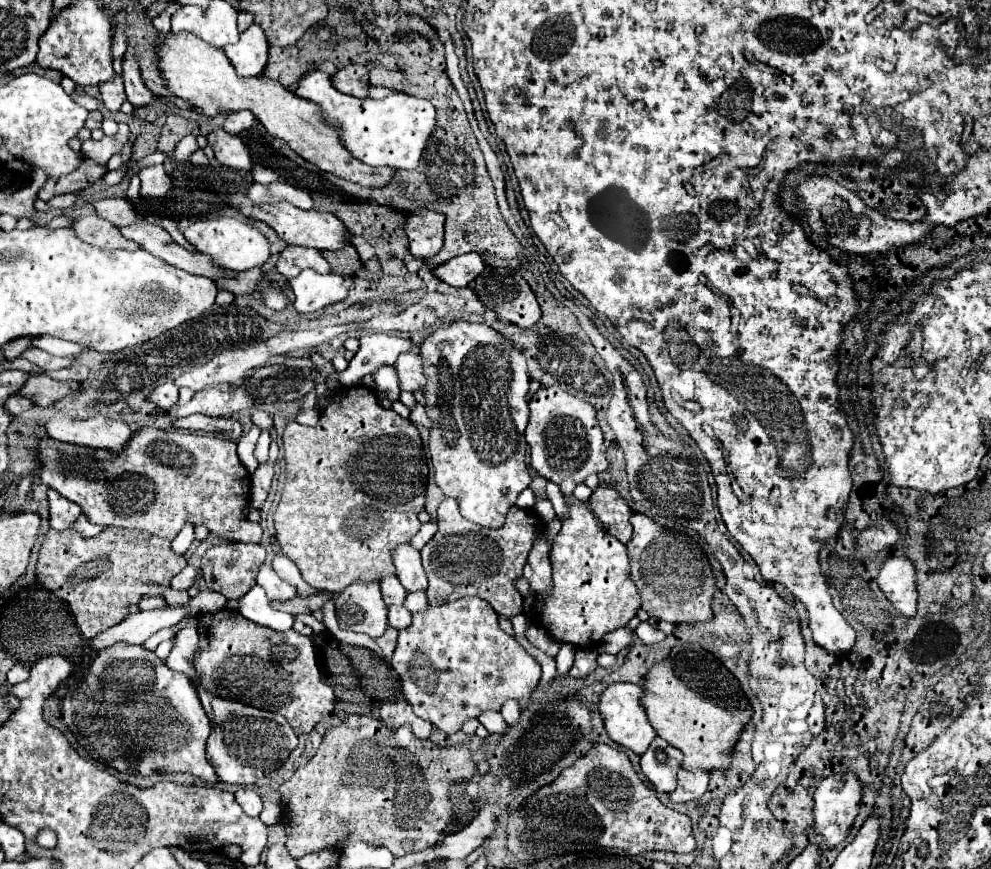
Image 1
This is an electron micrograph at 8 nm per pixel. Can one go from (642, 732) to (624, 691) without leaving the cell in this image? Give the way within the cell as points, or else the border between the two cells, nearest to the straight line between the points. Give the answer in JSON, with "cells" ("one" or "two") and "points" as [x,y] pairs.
{"cells":"one","points":[[641,725]]}

